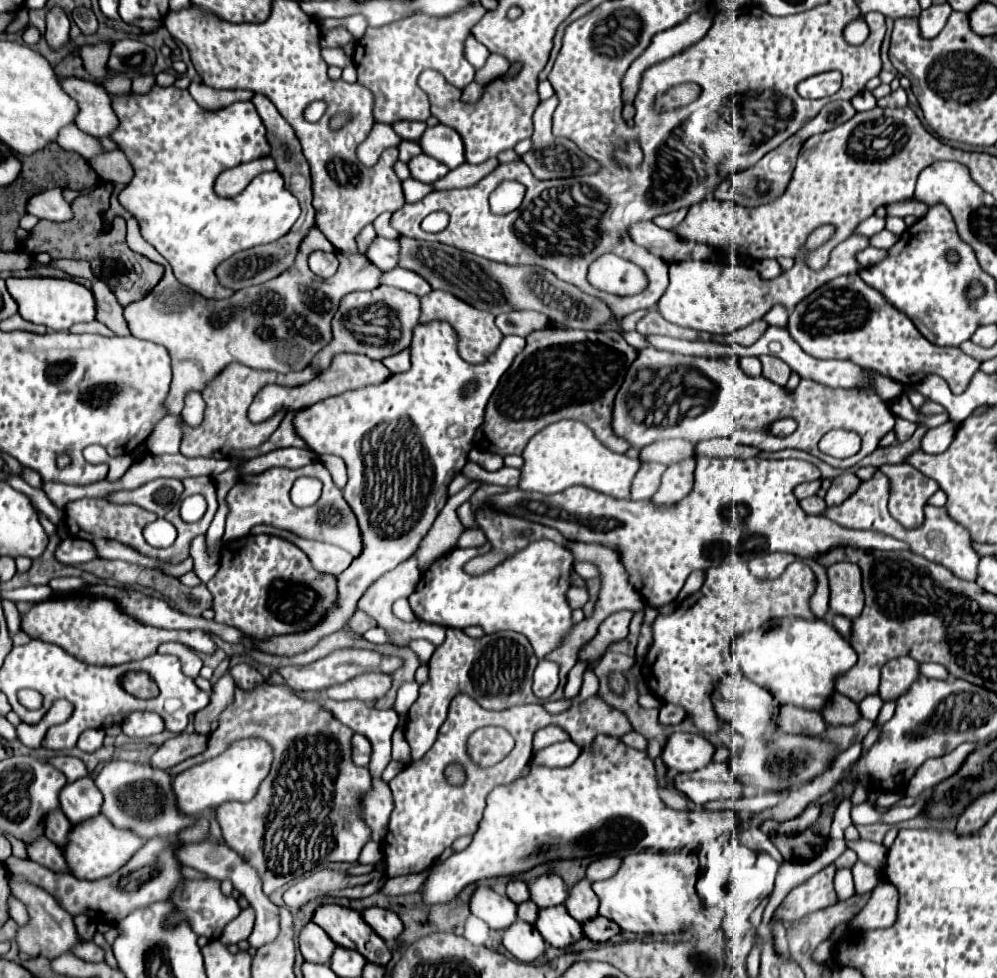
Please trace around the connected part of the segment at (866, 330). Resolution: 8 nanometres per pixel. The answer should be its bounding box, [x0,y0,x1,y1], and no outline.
[787,274,981,394]

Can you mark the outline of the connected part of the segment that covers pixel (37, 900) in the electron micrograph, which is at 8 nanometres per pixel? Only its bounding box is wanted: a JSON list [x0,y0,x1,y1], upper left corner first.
[7,872,79,958]

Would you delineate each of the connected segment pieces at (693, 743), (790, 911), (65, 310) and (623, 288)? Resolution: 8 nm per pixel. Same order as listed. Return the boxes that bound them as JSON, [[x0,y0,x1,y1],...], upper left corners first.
[[661,732,715,772],[777,850,857,922],[7,278,95,330],[587,254,647,296]]

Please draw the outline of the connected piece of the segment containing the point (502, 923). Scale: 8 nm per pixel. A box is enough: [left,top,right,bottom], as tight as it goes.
[469,886,515,930]

